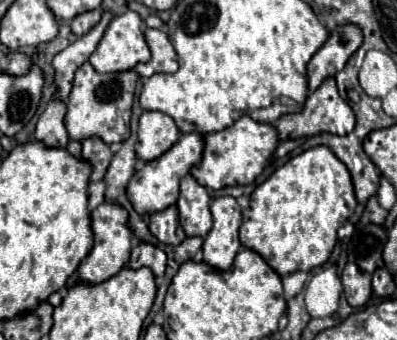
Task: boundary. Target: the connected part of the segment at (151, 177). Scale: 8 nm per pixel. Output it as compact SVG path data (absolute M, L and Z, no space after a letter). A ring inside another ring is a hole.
M187 133L181 135L181 139L161 157L145 163L129 181L127 185L127 199L133 205L133 209L141 215L153 215L157 211L165 211L167 207L177 203L179 197L179 181L189 173L189 169L193 165L197 165L201 161L201 153L203 153L203 137L199 133Z

